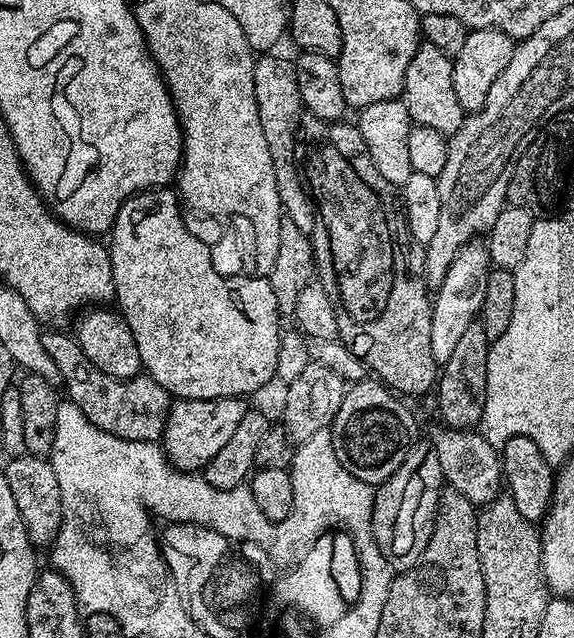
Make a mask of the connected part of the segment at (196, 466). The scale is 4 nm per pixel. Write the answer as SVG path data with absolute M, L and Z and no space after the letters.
M229 397L227 399L217 400L177 400L170 405L169 416L165 423L165 434L163 437L163 451L166 460L173 467L178 468L180 472L197 474L204 469L207 462L211 462L211 458L215 458L215 454L219 454L219 450L223 450L223 446L227 446L231 434L235 434L235 429L239 427L239 422L245 417L247 406L240 397Z

